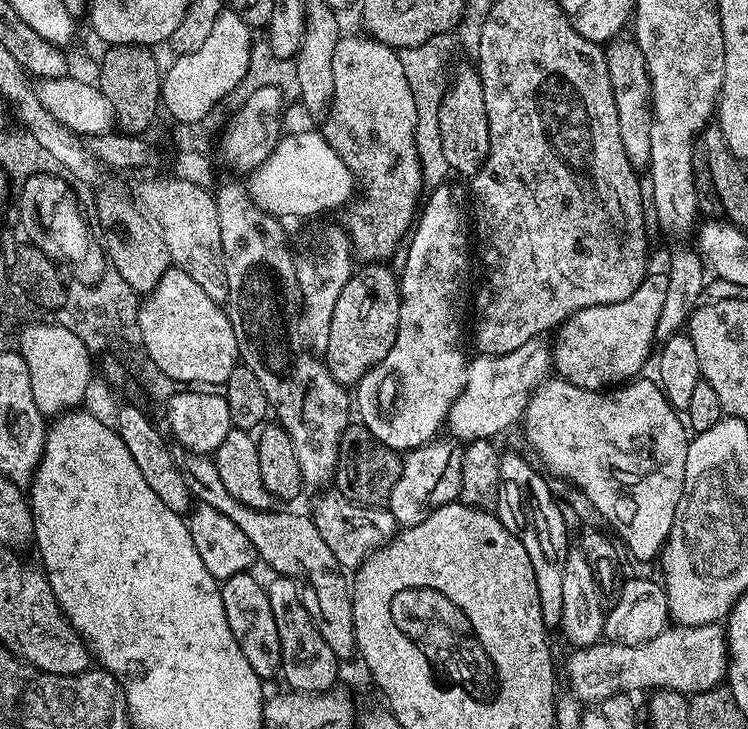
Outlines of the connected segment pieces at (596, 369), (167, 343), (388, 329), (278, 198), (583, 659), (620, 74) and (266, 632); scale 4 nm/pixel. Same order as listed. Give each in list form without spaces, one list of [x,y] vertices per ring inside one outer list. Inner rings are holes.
[[[649,274],[630,298],[617,304],[578,310],[565,320],[555,329],[556,344],[554,340],[551,345],[555,375],[591,392],[611,389],[635,377],[639,373],[636,371],[647,362],[648,355],[649,360],[653,355],[658,314],[662,314],[662,302],[666,302],[667,285],[667,275]]]
[[[169,266],[158,278],[158,286],[143,297],[138,314],[142,348],[157,367],[159,375],[177,380],[180,386],[223,386],[240,360],[238,338],[230,326],[225,305],[210,298],[190,274]]]
[[[368,262],[357,267],[352,277],[342,286],[342,294],[338,294],[338,302],[334,306],[334,318],[330,322],[330,338],[323,352],[323,359],[328,365],[330,374],[339,384],[355,386],[367,372],[372,369],[386,354],[390,354],[390,346],[394,346],[394,338],[398,334],[398,310],[400,309],[400,286],[395,271],[388,269],[384,262]]]
[[[319,131],[316,132],[296,132],[293,136],[281,135],[280,141],[264,162],[257,168],[251,169],[249,180],[246,180],[248,193],[252,196],[252,201],[258,205],[263,212],[269,212],[277,218],[284,216],[316,216],[319,212],[328,212],[331,208],[343,209],[345,205],[353,199],[354,181],[352,172],[342,158],[326,142],[326,138]]]
[[[723,623],[703,624],[702,626],[682,626],[676,624],[662,630],[658,638],[650,638],[645,644],[626,646],[625,644],[613,644],[601,642],[592,644],[588,648],[578,648],[569,651],[568,656],[568,684],[567,691],[576,696],[582,702],[599,702],[610,698],[614,694],[647,693],[658,688],[672,688],[675,692],[691,694],[721,687],[728,675],[728,637]]]
[[[617,38],[607,45],[604,57],[610,70],[610,86],[614,90],[614,106],[618,106],[618,134],[622,134],[622,146],[626,150],[626,158],[633,168],[647,169],[650,158],[650,93],[652,87],[648,81],[646,62],[642,58],[642,50],[635,39]]]
[[[251,571],[234,574],[220,584],[220,593],[226,622],[230,622],[230,630],[234,630],[234,638],[238,646],[242,646],[242,654],[246,654],[246,662],[250,662],[261,681],[268,682],[271,676],[281,675],[282,646],[278,642],[278,625],[274,623],[274,613],[270,610],[267,587],[259,584],[252,575]]]

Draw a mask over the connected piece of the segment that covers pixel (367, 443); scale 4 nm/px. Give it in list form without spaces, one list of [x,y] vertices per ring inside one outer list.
[[[359,422],[349,423],[342,434],[338,446],[338,462],[336,463],[335,487],[346,498],[366,505],[367,508],[378,508],[387,505],[390,494],[394,490],[394,482],[400,477],[402,463],[401,453],[386,447],[370,430]]]

